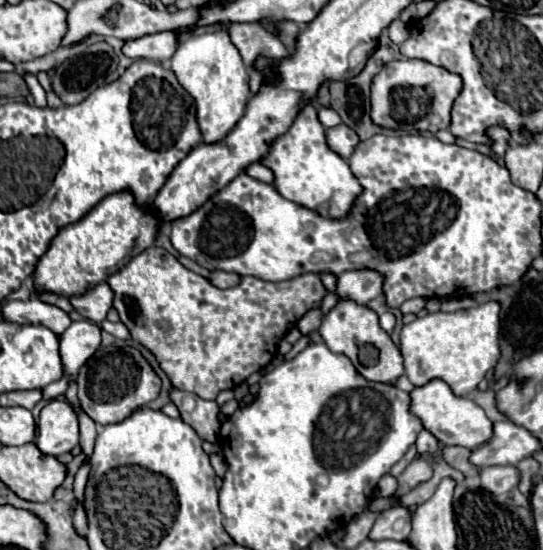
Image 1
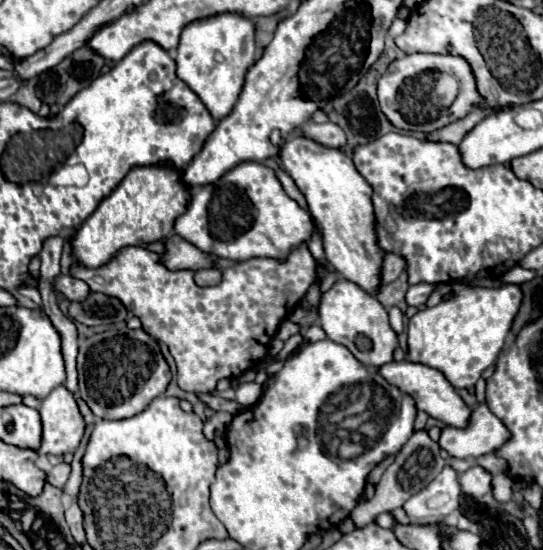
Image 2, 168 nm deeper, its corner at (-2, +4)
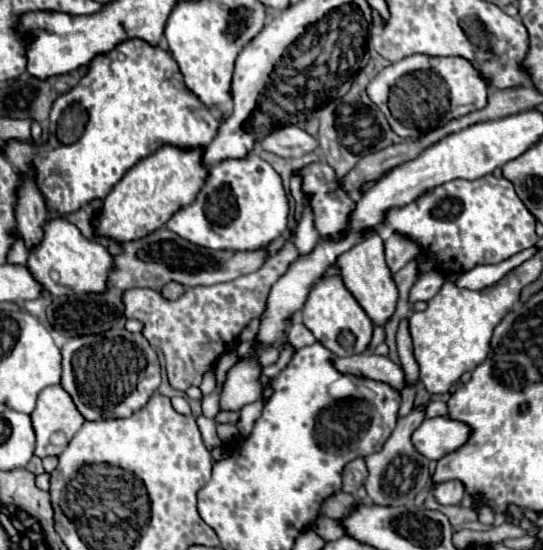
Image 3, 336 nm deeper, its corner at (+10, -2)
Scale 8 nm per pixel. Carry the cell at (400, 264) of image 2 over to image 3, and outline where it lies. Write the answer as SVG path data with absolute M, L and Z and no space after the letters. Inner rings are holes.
M392 234L386 240L386 264L392 274L396 274L404 264L414 260L418 254L418 248L404 236Z

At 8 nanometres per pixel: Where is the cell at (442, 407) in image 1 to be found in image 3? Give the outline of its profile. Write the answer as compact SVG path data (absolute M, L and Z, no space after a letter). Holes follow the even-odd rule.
M356 354L348 358L334 358L336 368L342 374L352 374L360 378L370 378L376 382L384 382L400 392L408 382L404 382L404 370L400 364L394 364L388 356L378 354Z

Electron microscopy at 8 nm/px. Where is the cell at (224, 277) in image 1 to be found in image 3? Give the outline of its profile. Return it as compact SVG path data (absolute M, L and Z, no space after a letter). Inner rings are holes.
M168 282L168 284L162 288L162 294L164 294L168 300L176 300L176 298L180 298L184 292L186 292L186 286L180 286L178 282Z

